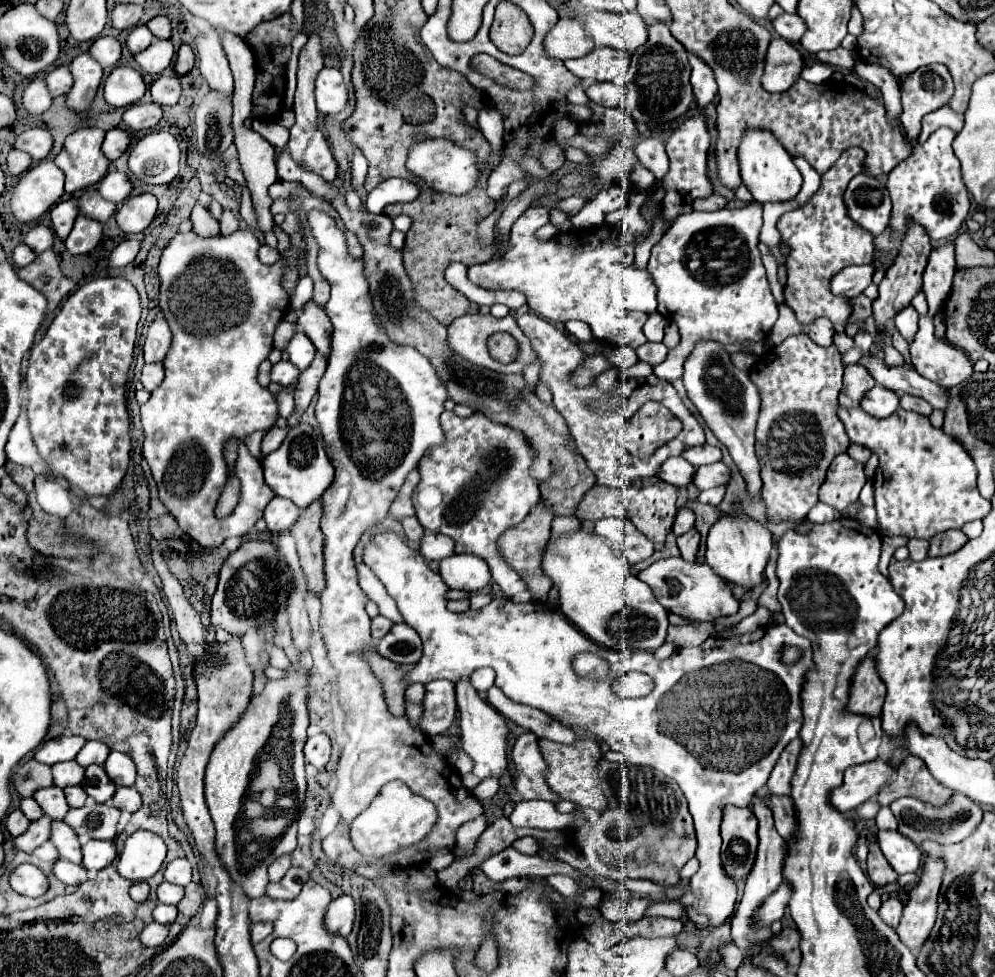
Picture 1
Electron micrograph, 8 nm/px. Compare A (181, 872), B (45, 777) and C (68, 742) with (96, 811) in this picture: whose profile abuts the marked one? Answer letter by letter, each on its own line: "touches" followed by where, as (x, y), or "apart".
A: apart
B: apart
C: apart

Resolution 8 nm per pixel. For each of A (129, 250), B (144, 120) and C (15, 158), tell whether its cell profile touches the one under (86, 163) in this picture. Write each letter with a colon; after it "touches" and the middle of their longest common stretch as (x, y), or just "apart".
A: apart
B: apart
C: apart

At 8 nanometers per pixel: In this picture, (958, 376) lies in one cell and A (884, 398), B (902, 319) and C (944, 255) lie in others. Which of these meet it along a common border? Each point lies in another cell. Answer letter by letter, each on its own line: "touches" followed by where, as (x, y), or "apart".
A: apart
B: touches (917, 321)
C: touches (927, 304)

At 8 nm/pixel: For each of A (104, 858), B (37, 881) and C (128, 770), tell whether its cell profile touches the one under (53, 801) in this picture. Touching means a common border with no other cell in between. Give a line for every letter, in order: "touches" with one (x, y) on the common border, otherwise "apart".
A: apart
B: apart
C: apart

